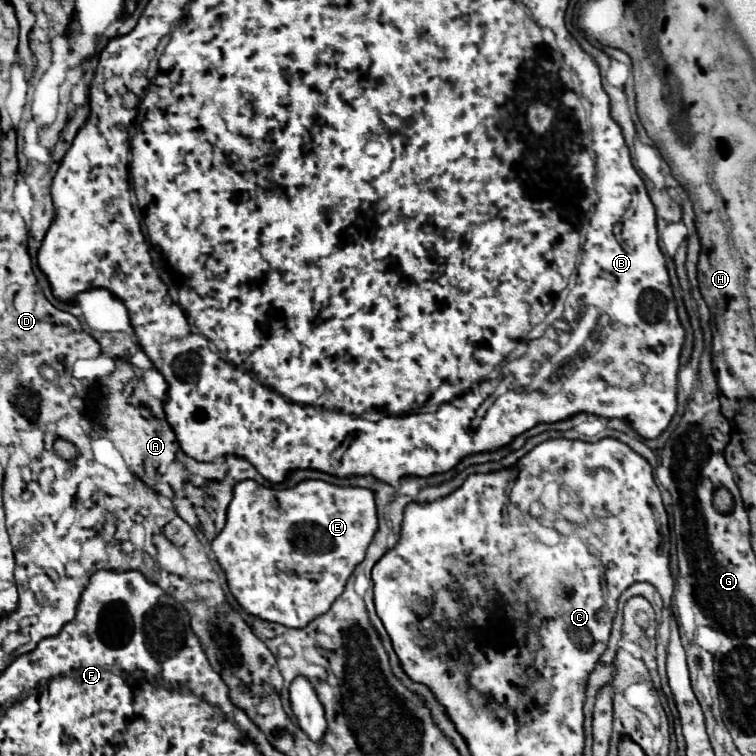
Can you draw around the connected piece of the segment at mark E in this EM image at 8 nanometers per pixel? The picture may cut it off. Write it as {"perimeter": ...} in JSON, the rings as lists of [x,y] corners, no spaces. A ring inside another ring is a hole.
{"perimeter":[[[244,480],[244,482],[240,482],[240,484],[234,486],[234,498],[232,498],[232,502],[230,502],[230,506],[228,506],[226,526],[224,526],[224,530],[214,538],[212,550],[214,550],[214,554],[216,554],[216,560],[220,562],[220,566],[222,566],[224,572],[226,572],[230,592],[236,596],[236,600],[242,604],[242,608],[244,608],[246,612],[250,612],[252,616],[258,616],[258,618],[262,618],[262,620],[268,620],[268,622],[284,624],[284,626],[288,626],[288,628],[304,628],[304,626],[308,626],[314,618],[326,614],[326,612],[330,610],[330,606],[334,604],[334,600],[344,592],[346,582],[348,582],[348,578],[352,576],[354,568],[364,560],[366,550],[368,550],[368,544],[372,542],[372,538],[374,538],[374,534],[376,534],[376,528],[378,528],[376,502],[374,502],[374,492],[368,490],[368,488],[352,488],[352,486],[340,488],[340,486],[334,486],[334,484],[320,482],[320,480],[306,480],[306,482],[300,482],[300,484],[294,486],[294,488],[274,490],[274,488],[268,488],[268,486],[262,486],[262,484],[254,482],[254,480]]]}

